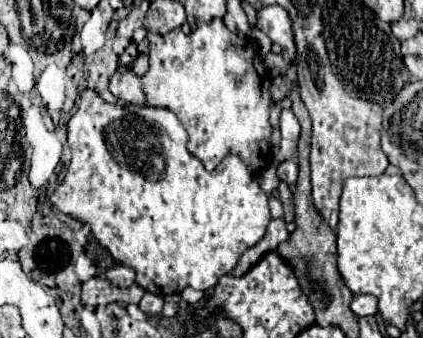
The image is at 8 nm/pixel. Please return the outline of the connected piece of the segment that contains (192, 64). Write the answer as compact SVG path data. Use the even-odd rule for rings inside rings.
M212 19L210 23L200 23L190 35L184 35L182 29L174 29L166 35L148 33L150 41L150 69L144 75L136 75L130 67L118 67L110 77L110 91L132 105L150 105L166 107L178 115L180 123L188 133L188 151L198 157L208 171L212 171L228 153L238 155L248 169L256 175L272 161L270 153L270 135L272 125L268 121L272 97L270 97L270 77L260 59L260 53L248 39L240 39L236 33L228 31L222 19Z

